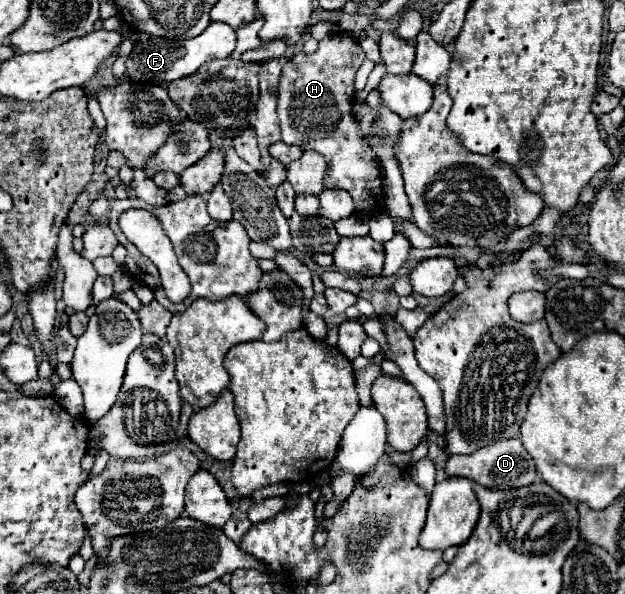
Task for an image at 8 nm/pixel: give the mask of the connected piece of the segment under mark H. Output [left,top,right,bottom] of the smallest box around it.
[278,32,384,212]

